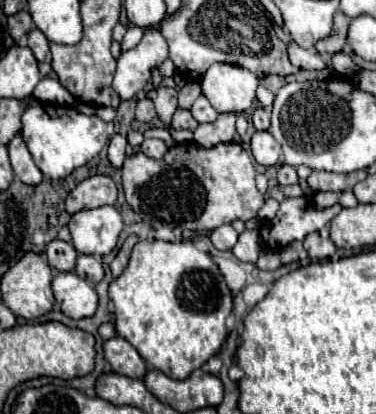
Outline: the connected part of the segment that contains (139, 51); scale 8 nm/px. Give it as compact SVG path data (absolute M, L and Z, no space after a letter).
M157 29L145 31L141 43L129 51L123 51L117 59L113 89L121 99L133 99L151 79L151 69L159 67L167 57L165 37Z

